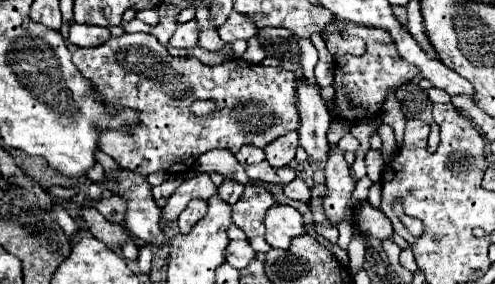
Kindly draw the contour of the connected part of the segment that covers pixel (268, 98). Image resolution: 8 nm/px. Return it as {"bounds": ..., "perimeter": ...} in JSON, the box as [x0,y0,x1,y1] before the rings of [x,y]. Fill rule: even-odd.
{"bounds":[72,34,300,176],"perimeter":[[[122,34],[108,38],[106,44],[94,48],[78,48],[72,56],[74,66],[88,78],[104,102],[112,102],[114,106],[126,106],[140,110],[138,126],[132,130],[102,134],[98,140],[98,148],[112,156],[122,168],[148,176],[152,172],[170,172],[182,174],[188,172],[196,158],[212,148],[228,148],[236,154],[244,144],[252,144],[264,148],[274,142],[278,136],[298,130],[300,118],[296,112],[296,78],[286,68],[266,68],[260,64],[250,64],[246,60],[230,58],[218,66],[206,66],[196,58],[176,58],[172,56],[152,34]],[[192,100],[214,100],[218,106],[210,116],[198,118],[190,112]]]}

